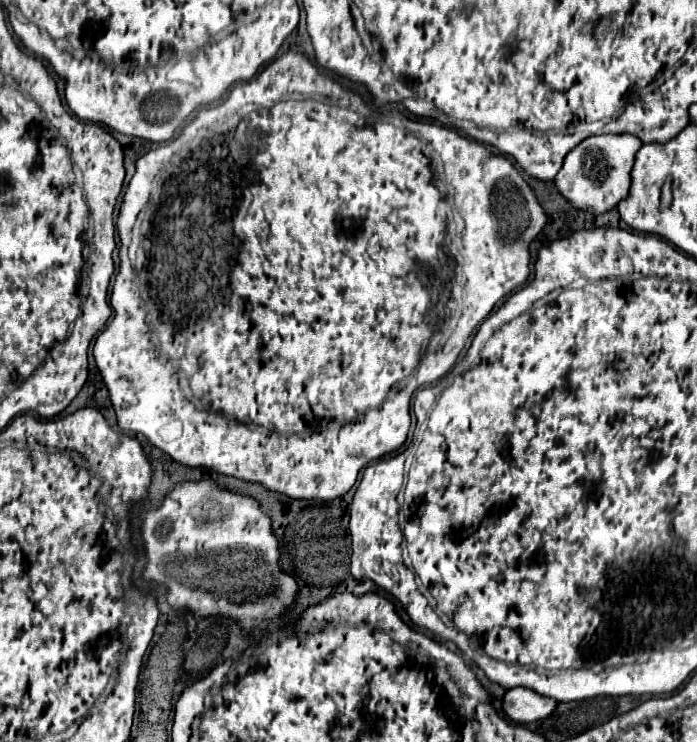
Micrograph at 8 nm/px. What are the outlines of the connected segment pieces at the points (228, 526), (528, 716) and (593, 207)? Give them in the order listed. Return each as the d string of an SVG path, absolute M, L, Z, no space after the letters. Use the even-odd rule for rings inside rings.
M211 480L183 482L175 486L159 508L143 508L139 520L149 560L145 578L163 582L169 588L171 606L189 608L197 616L235 618L243 630L249 632L259 626L259 620L277 618L295 602L299 586L281 570L279 544L271 532L271 518L259 510L259 504L253 498L223 490Z
M511 688L505 694L503 710L513 722L535 722L549 718L557 708L557 702L547 696L539 696L529 688Z
M601 134L601 136L589 136L583 140L577 148L573 148L559 174L555 176L555 186L563 194L563 198L577 210L589 212L593 216L605 214L629 194L631 184L631 168L633 168L633 156L643 144L639 138L631 134Z

